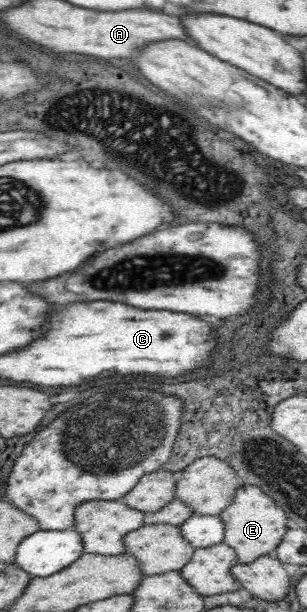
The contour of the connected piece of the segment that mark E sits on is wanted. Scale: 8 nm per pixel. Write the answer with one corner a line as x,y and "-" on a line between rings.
259,486
239,488
235,500
219,515
225,527
224,543
237,553
241,564
252,564
262,556
271,554
291,530
287,513

